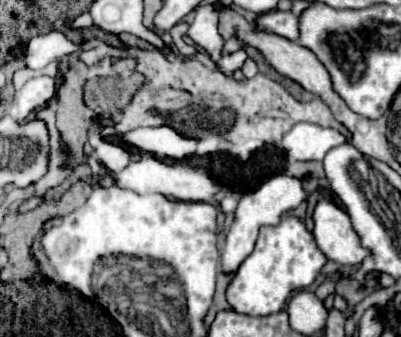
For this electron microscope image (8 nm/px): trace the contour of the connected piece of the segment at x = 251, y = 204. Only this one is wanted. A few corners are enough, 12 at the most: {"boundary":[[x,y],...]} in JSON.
{"boundary":[[272,175],[246,193],[222,249],[234,273],[262,225],[308,199],[312,175]]}

